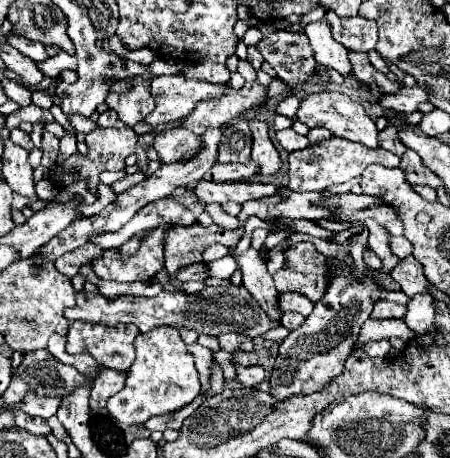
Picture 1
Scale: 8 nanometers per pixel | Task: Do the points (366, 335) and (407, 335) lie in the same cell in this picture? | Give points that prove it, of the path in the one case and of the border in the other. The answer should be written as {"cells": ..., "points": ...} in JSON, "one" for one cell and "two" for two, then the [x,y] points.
{"cells":"one","points":[[404,332]]}

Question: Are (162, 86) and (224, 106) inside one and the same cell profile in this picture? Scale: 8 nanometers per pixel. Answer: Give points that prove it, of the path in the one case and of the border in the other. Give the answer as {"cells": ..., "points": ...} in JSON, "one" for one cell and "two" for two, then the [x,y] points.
{"cells":"two","points":[[181,122],[195,110],[195,107],[201,101],[223,97],[229,86]]}

